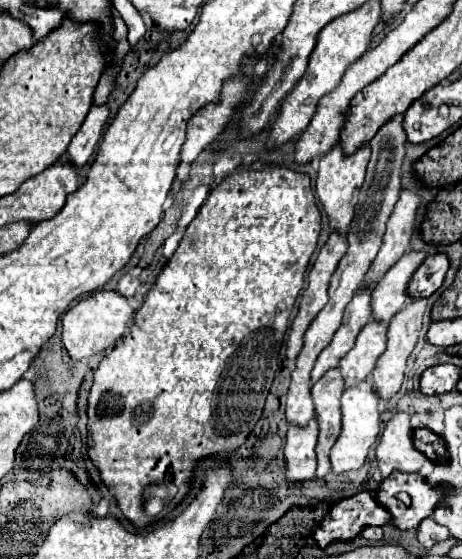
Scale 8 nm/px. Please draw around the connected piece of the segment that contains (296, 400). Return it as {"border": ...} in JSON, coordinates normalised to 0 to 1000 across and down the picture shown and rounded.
{"border":[[[857,204],[848,208],[818,236],[814,243],[801,250],[801,265],[805,265],[805,283],[797,290],[797,308],[792,308],[792,322],[779,336],[779,351],[775,351],[775,365],[771,365],[771,383],[766,394],[758,401],[758,415],[753,415],[753,451],[745,454],[745,462],[736,465],[727,487],[719,490],[714,501],[714,537],[710,544],[688,558],[688,565],[671,576],[662,597],[658,597],[658,619],[641,640],[641,658],[632,665],[632,687],[623,698],[623,716],[619,716],[619,748],[628,758],[667,758],[667,751],[680,748],[680,723],[675,723],[675,683],[671,683],[671,665],[675,655],[688,640],[688,633],[710,619],[710,612],[719,608],[723,594],[736,587],[740,580],[740,562],[749,544],[762,537],[762,530],[775,522],[775,515],[788,504],[792,487],[801,483],[823,436],[827,436],[827,422],[835,411],[835,397],[848,383],[848,372],[866,351],[866,301],[874,293],[874,279],[879,279],[879,236],[870,229],[874,218],[874,204]]]}

